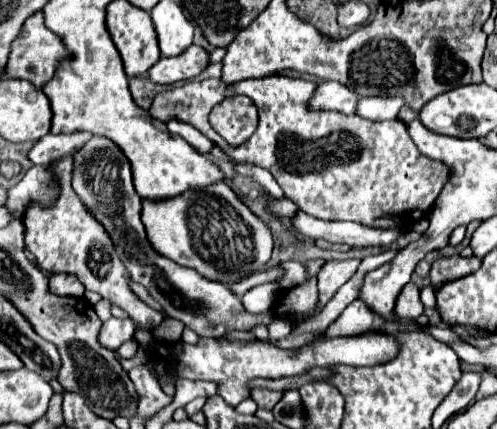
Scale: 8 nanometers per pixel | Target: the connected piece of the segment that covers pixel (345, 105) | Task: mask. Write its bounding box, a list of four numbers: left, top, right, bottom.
[312,80,360,114]

